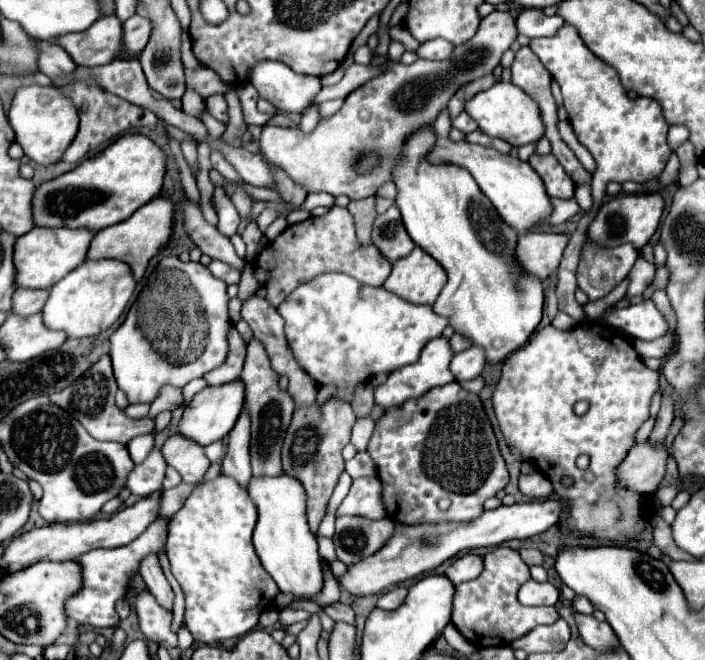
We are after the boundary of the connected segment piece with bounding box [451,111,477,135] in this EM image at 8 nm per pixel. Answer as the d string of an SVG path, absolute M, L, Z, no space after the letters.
M463 111L461 115L457 115L453 121L451 121L451 125L455 127L455 129L459 129L459 131L463 131L465 135L467 133L471 133L471 131L475 131L477 129L477 123Z

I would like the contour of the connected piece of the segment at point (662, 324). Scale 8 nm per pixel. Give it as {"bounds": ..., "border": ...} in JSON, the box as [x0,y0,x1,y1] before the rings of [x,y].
{"bounds":[605,299,669,341],"border":[[[645,299],[637,305],[629,305],[625,309],[617,309],[605,315],[605,321],[611,327],[625,331],[627,335],[643,341],[653,341],[663,337],[669,331],[669,325],[661,311],[655,307],[651,299]]]}

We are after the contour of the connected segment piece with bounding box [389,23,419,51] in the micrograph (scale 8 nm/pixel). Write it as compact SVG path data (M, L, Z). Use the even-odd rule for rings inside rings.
M403 23L393 25L393 27L389 29L389 35L391 35L391 39L399 41L407 51L415 51L415 49L419 47L419 43L411 37L411 33L405 29L405 25L403 25Z

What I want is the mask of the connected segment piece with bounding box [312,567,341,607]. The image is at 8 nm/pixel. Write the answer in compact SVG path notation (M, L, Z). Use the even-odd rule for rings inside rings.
M329 567L324 571L324 578L329 578L329 585L324 585L321 592L312 598L313 602L322 607L338 602L341 596L339 585Z

